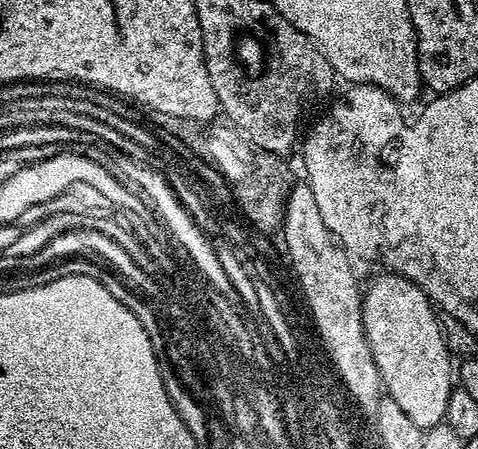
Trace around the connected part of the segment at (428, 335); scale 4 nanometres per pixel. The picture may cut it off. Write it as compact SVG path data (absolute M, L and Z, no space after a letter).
M380 274L384 275L378 276L362 295L364 337L387 398L398 401L414 425L427 429L444 422L446 405L454 390L454 359L440 332L437 308L428 294L403 275Z

